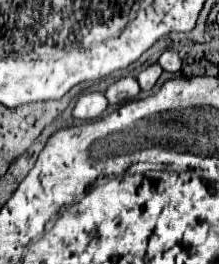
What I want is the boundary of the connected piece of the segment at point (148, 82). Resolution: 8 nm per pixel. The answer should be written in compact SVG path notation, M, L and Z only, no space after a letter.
M151 64L151 66L147 66L147 68L137 76L141 90L151 90L161 74L163 74L163 68L161 68L159 64Z

